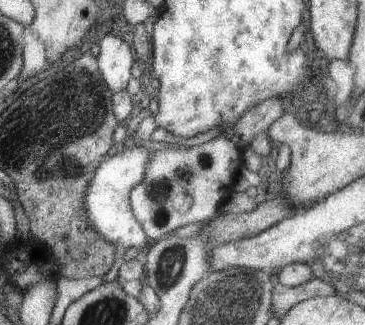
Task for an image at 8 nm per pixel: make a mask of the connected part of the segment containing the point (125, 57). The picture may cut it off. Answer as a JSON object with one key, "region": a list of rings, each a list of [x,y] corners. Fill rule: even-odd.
{"region":[[[111,34],[99,41],[99,66],[113,94],[125,91],[135,64],[136,53],[132,45]]]}

